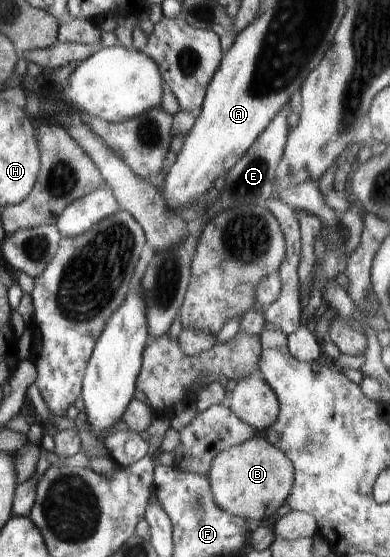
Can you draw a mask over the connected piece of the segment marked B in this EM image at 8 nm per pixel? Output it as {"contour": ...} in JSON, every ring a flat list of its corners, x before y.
{"contour":[[257,433,248,442,218,453,206,476,215,503,222,510,261,523,287,502,293,487,294,467,285,452,272,446,264,433]]}

